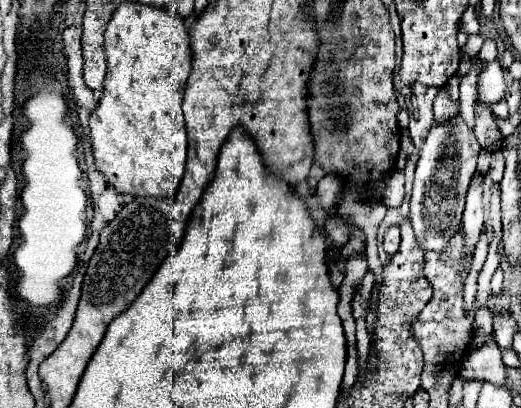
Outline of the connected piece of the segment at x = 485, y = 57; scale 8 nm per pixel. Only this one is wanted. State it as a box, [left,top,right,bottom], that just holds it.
[479,38,497,62]

